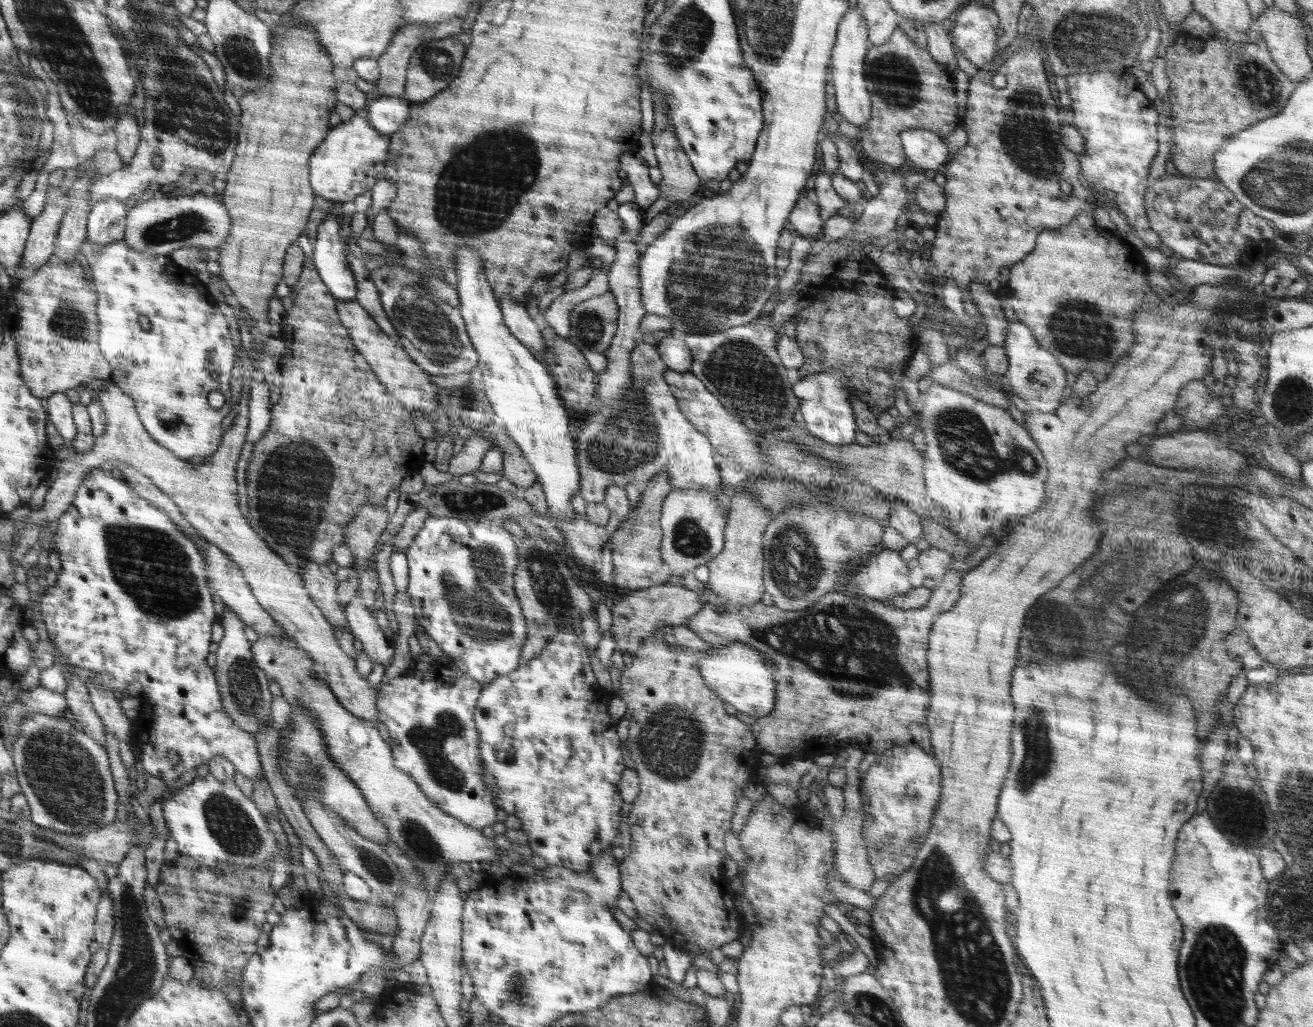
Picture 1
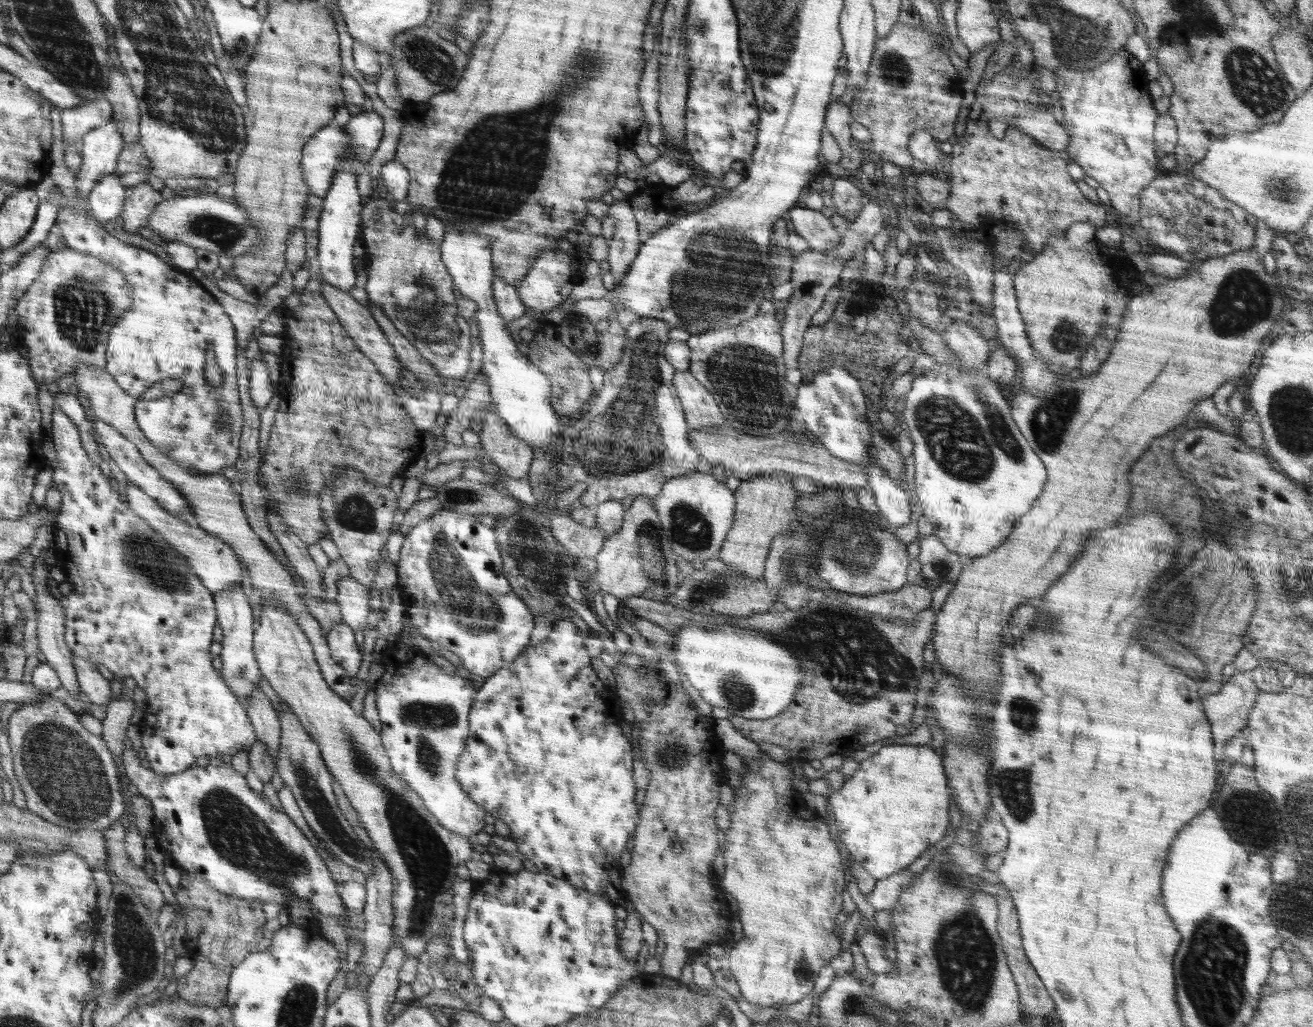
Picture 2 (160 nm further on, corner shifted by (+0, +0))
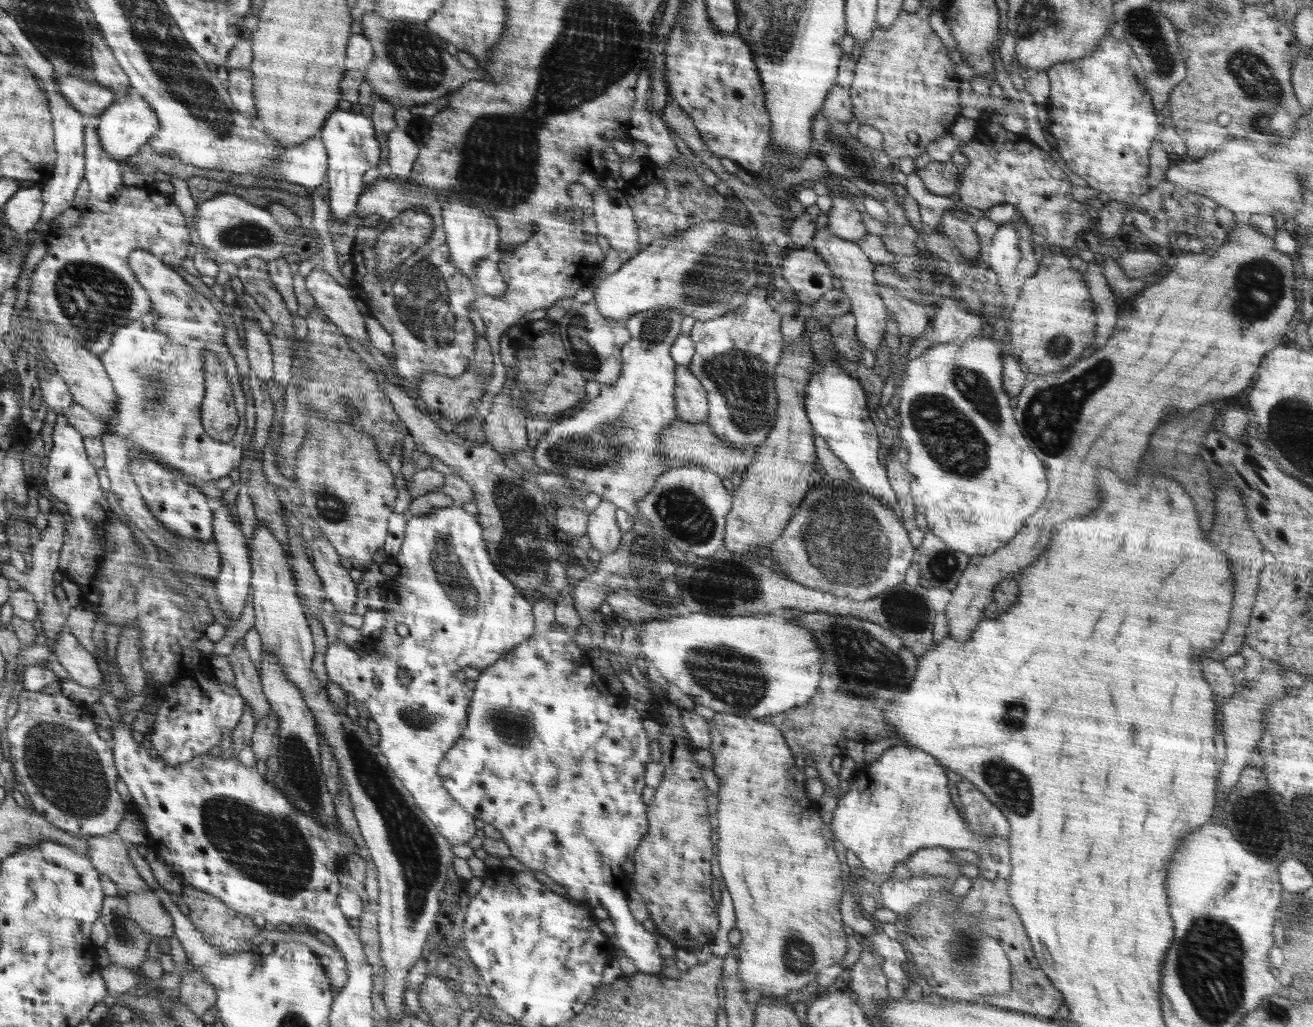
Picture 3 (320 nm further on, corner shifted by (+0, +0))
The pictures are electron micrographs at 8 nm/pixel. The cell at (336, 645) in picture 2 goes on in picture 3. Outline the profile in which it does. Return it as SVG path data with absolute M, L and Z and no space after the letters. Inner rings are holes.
M456 504L449 507L442 507L434 509L429 513L413 516L408 522L405 530L405 535L401 544L401 549L399 554L393 556L396 559L396 564L402 564L400 566L400 572L396 574L395 578L400 578L398 580L399 592L404 596L408 596L408 600L412 600L408 606L392 606L385 608L385 622L384 632L376 638L371 638L371 644L363 652L356 652L355 649L350 647L344 642L336 642L336 644L329 645L326 651L325 657L325 668L329 680L334 680L338 686L344 690L344 692L349 696L349 698L354 699L356 702L362 701L368 711L370 712L374 722L378 724L378 730L380 731L379 748L383 751L383 755L387 758L388 765L391 766L392 771L395 776L398 777L403 784L407 787L408 792L415 799L415 803L419 805L420 810L426 813L427 817L432 821L432 824L436 825L436 830L452 844L464 844L470 841L473 836L475 836L476 822L475 816L468 813L466 809L458 803L447 791L446 788L442 786L440 775L438 775L438 766L442 762L442 758L448 750L450 750L460 735L462 731L467 726L467 716L468 716L468 706L470 706L470 700L472 700L472 690L464 684L464 682L458 682L454 678L454 672L462 671L462 668L466 666L477 669L482 672L492 666L492 664L498 663L504 655L510 654L515 650L516 646L527 642L532 637L532 632L534 632L534 616L532 616L532 606L530 602L518 594L518 590L512 582L510 582L503 574L500 574L492 562L490 562L490 556L488 556L488 551L486 550L486 545L484 539L482 538L482 526L474 520L474 516L470 516L466 510L462 510L461 506ZM398 624L404 624L408 627L410 634L406 638L402 638L396 632L396 626ZM399 670L404 670L412 676L412 681L408 684L402 684L398 680Z

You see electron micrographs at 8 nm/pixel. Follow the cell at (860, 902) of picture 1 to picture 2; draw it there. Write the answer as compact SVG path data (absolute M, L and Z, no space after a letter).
M907 868L896 874L879 879L865 898L877 912L894 909L901 890L913 882L913 873Z

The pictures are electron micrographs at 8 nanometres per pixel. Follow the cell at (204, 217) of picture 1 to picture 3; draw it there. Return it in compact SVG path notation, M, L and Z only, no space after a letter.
M226 191L198 203L195 208L194 219L201 244L215 252L221 261L233 262L236 265L256 257L265 261L283 257L289 231L295 231L297 236L304 234L302 225L298 225L294 230L285 229L268 210L253 206L242 196Z

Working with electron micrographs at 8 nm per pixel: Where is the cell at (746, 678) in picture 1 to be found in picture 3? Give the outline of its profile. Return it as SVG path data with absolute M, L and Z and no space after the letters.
M684 612L669 619L642 621L637 637L640 638L640 653L644 655L644 660L650 661L667 682L672 682L684 694L690 695L696 704L713 709L716 713L760 720L808 702L820 682L822 654L816 638L780 613L712 616L701 612Z

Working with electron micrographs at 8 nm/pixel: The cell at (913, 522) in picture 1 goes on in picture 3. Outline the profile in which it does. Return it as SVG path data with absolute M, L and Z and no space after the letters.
M835 362L826 363L815 369L810 382L807 384L804 408L815 436L820 436L826 440L830 450L846 464L852 478L855 480L855 484L867 489L874 498L892 507L900 515L900 512L896 508L896 493L889 483L887 470L878 459L880 458L878 456L878 450L880 450L881 445L878 441L878 434L874 423L872 423L872 419L870 418L868 407L866 407L864 389L860 381L851 374L848 374L844 369L841 369Z

